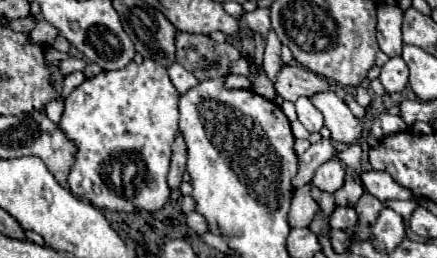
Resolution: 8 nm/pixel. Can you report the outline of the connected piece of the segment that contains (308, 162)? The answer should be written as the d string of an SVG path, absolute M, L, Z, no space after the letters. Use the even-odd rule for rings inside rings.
M320 140L318 144L312 144L302 156L300 156L300 170L294 178L294 188L300 188L308 184L314 178L314 172L320 164L332 158L332 142L330 140Z

